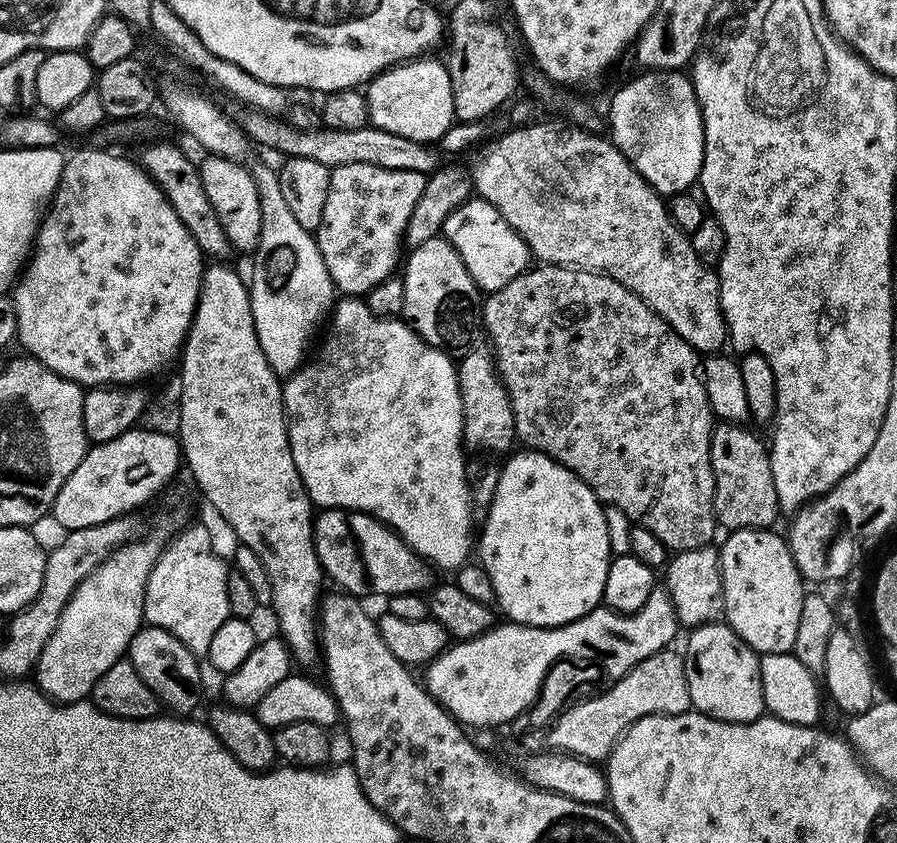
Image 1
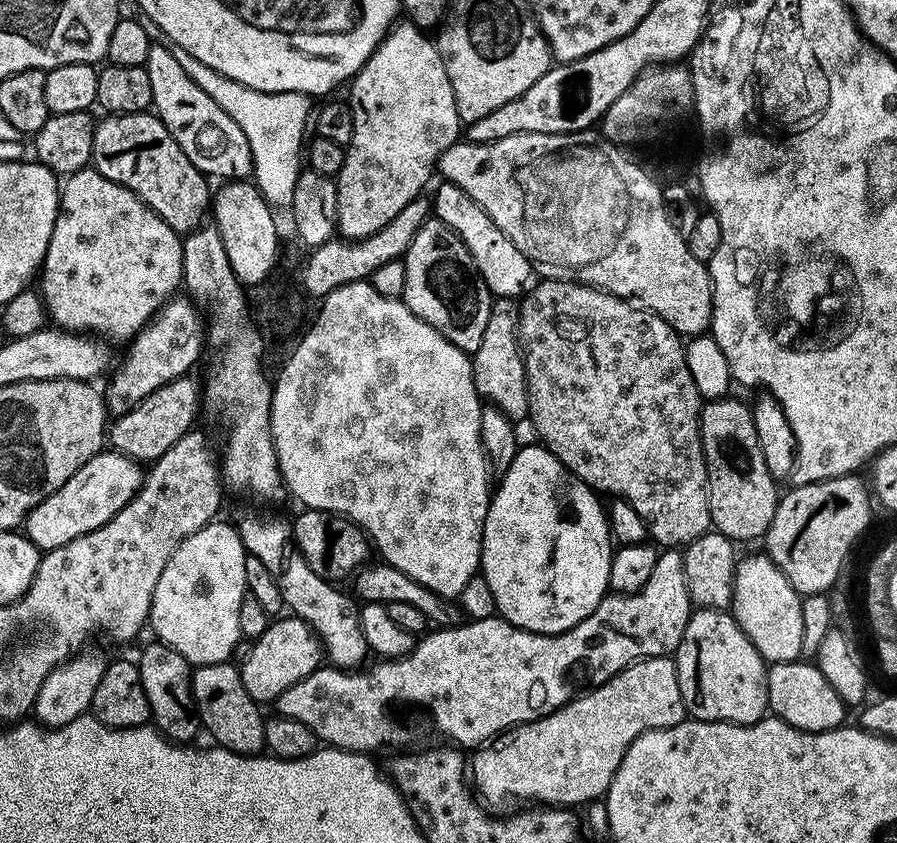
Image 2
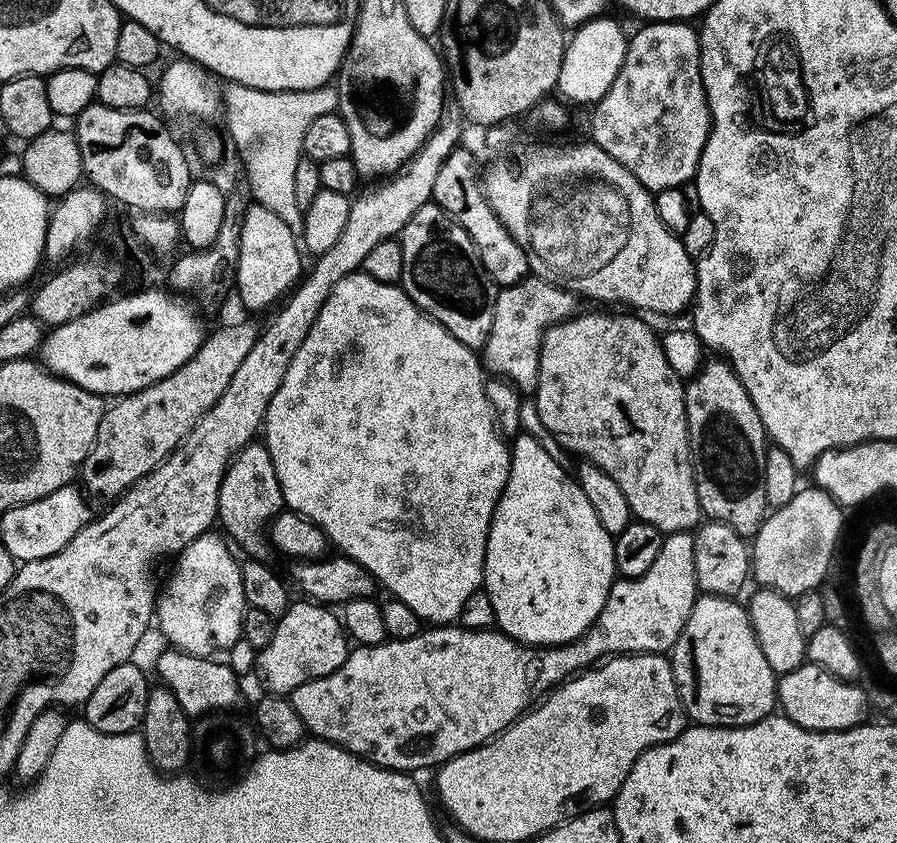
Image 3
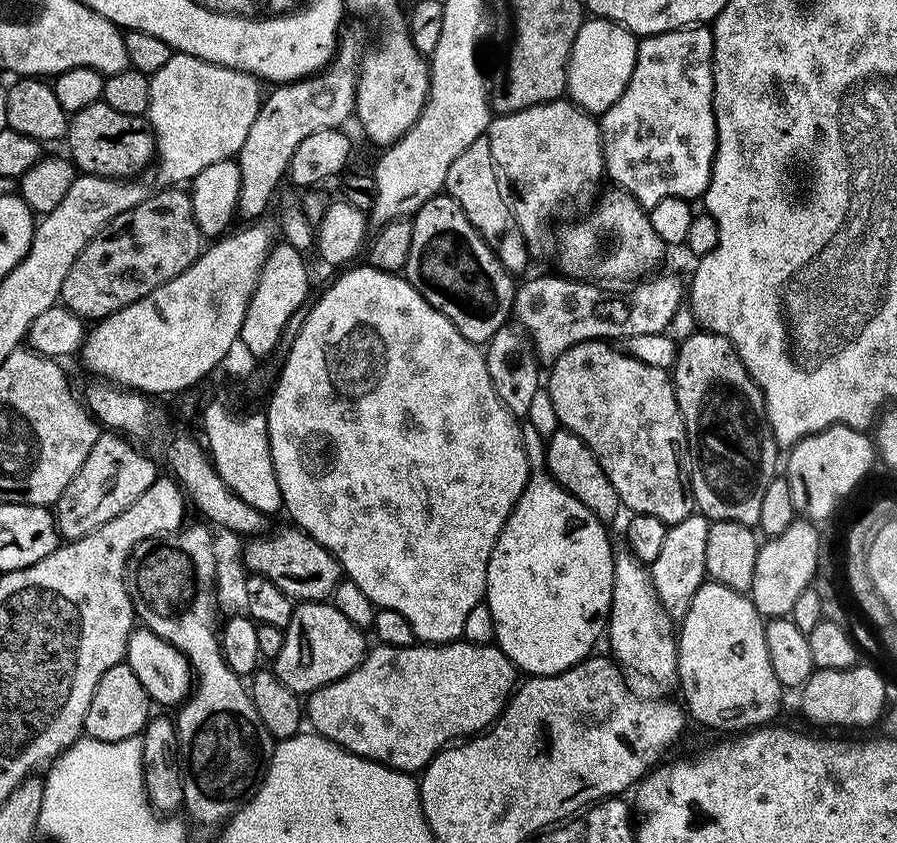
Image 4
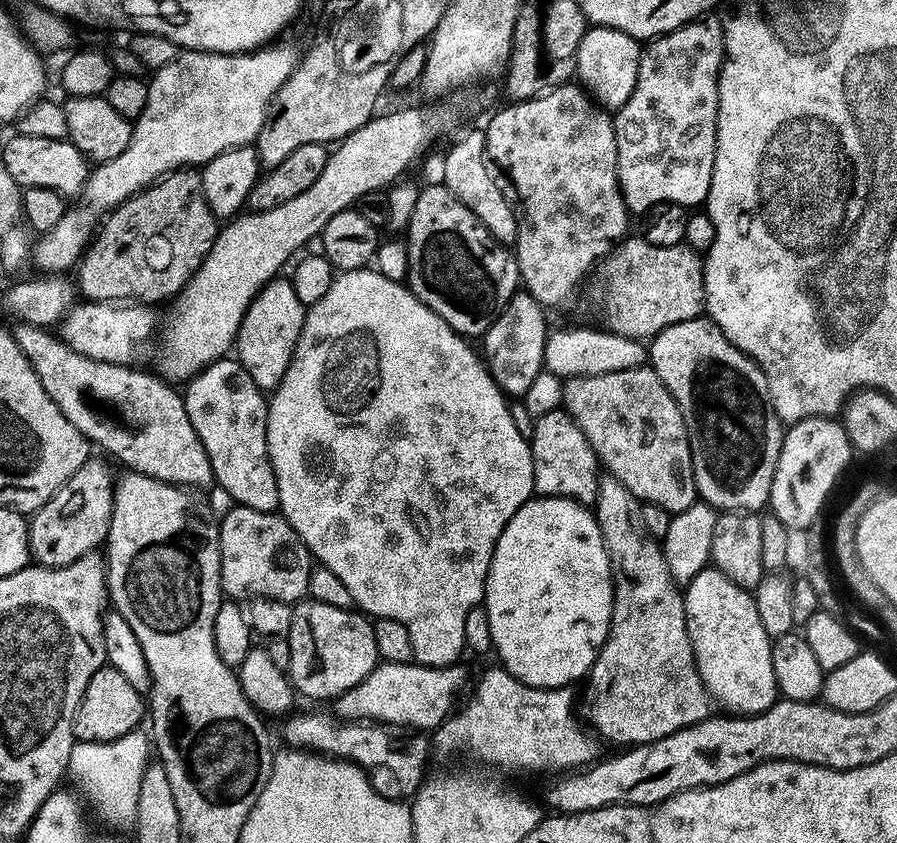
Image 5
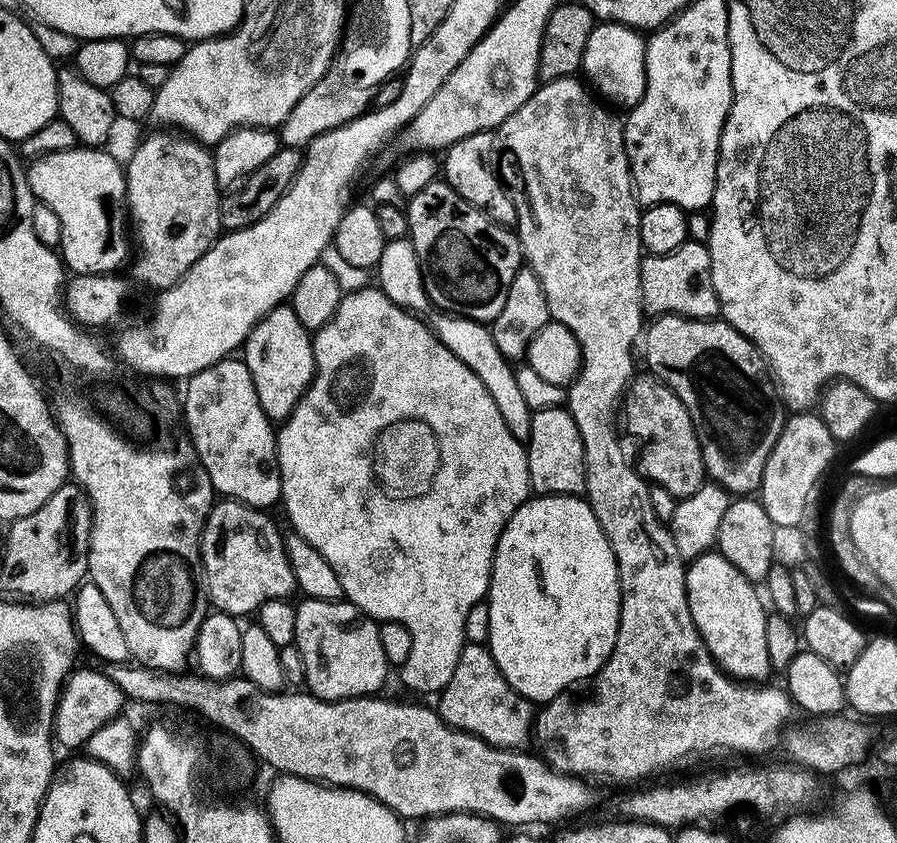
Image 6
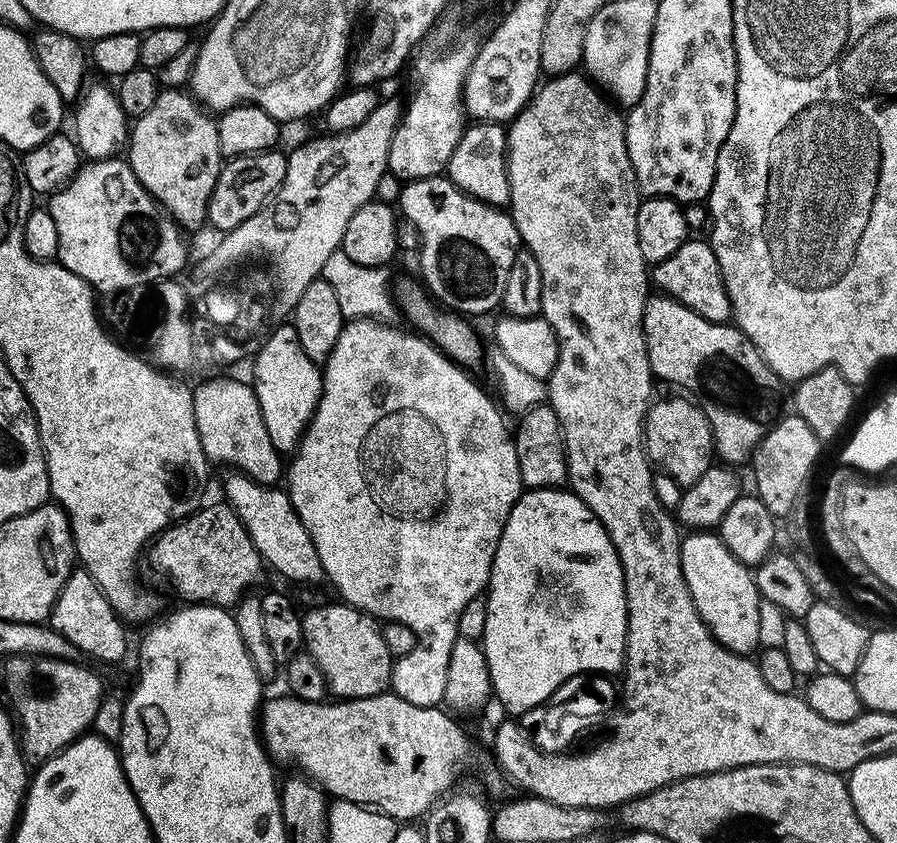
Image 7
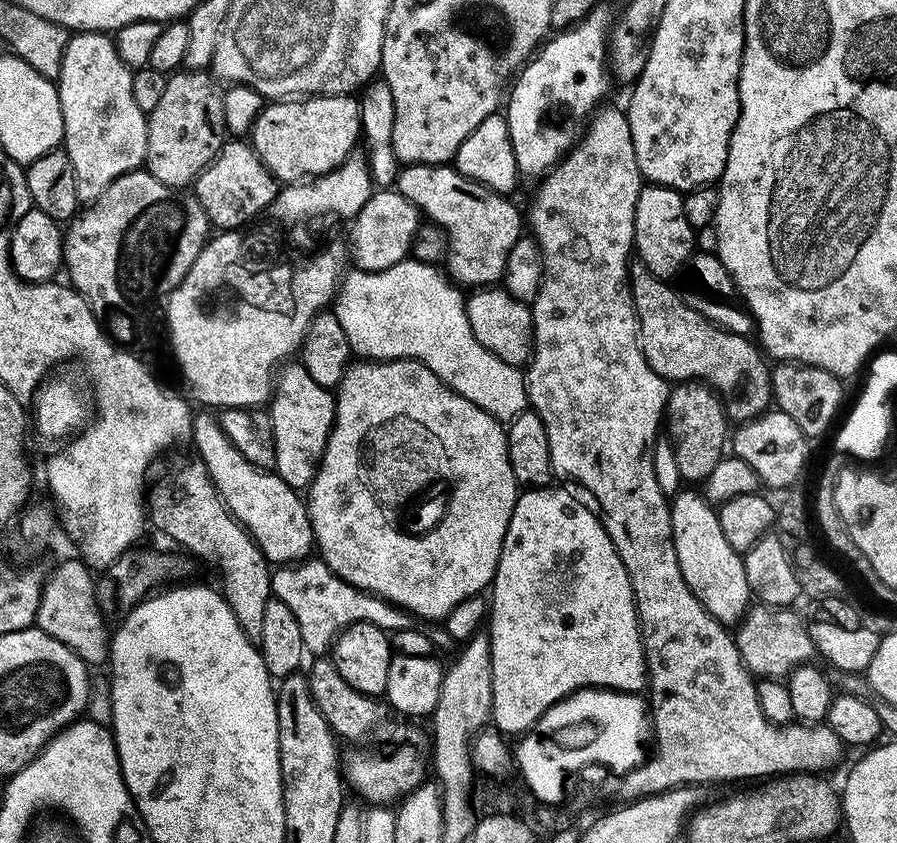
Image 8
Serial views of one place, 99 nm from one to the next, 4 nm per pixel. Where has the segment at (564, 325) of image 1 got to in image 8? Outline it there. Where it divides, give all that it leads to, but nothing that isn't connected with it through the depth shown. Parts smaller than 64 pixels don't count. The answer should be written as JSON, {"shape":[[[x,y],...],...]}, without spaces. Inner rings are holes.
{"shape":[[[703,382],[677,383],[668,393],[666,436],[674,446],[678,470],[683,479],[688,482],[704,481],[725,455],[730,440],[730,421],[723,400]]]}

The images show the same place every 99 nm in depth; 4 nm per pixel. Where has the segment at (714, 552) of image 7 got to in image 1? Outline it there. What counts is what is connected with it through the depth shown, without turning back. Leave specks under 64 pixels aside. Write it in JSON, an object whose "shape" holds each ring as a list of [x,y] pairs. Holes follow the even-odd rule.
{"shape":[[[724,622],[701,624],[687,635],[688,645],[682,648],[682,655],[692,708],[703,716],[731,724],[749,724],[765,715],[758,653]]]}

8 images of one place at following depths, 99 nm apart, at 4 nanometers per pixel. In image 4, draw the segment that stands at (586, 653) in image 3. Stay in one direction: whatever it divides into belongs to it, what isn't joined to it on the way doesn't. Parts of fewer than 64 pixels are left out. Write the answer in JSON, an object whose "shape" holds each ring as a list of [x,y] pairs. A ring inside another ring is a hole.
{"shape":[[[693,514],[671,525],[666,534],[666,542],[662,542],[662,551],[650,565],[652,585],[656,587],[666,614],[673,621],[683,621],[690,610],[690,602],[694,602],[694,594],[698,594],[700,587],[706,583],[706,534],[709,523],[707,516]],[[461,638],[453,640],[450,644],[437,644],[435,646],[423,642],[417,642],[410,648],[391,648],[385,644],[376,646],[376,649],[369,651],[363,662],[353,672],[322,686],[318,690],[307,693],[306,696],[306,720],[311,731],[317,736],[325,736],[340,748],[352,752],[356,756],[362,756],[365,760],[375,760],[377,764],[385,764],[388,768],[396,768],[400,772],[409,774],[419,773],[429,762],[433,760],[438,752],[449,747],[453,742],[461,738],[471,738],[496,721],[496,717],[504,711],[504,705],[508,703],[510,693],[517,687],[518,669],[510,662],[510,658],[495,643],[469,644]]]}

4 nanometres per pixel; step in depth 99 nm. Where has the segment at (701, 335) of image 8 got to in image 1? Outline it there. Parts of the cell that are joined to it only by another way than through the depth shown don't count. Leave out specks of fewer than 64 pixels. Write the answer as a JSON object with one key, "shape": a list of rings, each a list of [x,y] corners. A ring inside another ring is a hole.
{"shape":[[[720,422],[712,429],[710,442],[710,462],[714,474],[714,494],[712,495],[712,512],[716,515],[717,525],[724,530],[738,528],[771,529],[776,519],[782,516],[778,502],[778,490],[774,490],[774,474],[770,470],[769,449],[751,432],[736,422]]]}

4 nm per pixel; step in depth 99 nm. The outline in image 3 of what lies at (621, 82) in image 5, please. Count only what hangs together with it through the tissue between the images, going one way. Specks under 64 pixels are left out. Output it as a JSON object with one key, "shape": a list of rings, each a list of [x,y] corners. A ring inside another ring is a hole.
{"shape":[[[604,19],[585,20],[573,31],[576,32],[573,36],[571,33],[570,39],[565,43],[556,87],[559,95],[573,105],[574,103],[585,104],[585,106],[597,104],[606,94],[606,90],[614,86],[614,78],[618,78],[618,70],[622,70],[629,37],[626,32],[624,36],[618,21]]]}

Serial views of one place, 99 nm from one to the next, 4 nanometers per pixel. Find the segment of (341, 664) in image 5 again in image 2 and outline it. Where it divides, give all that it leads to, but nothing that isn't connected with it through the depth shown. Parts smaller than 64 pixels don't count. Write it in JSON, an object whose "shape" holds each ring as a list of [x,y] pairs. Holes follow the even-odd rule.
{"shape":[[[284,614],[273,619],[269,623],[268,629],[258,639],[251,641],[250,647],[252,649],[245,654],[244,661],[239,661],[238,667],[246,694],[250,694],[250,698],[254,698],[261,706],[271,705],[280,697],[282,690],[290,690],[290,686],[294,686],[294,682],[302,682],[302,678],[309,676],[315,668],[321,667],[322,664],[320,637],[312,631],[306,621],[291,614]]]}

